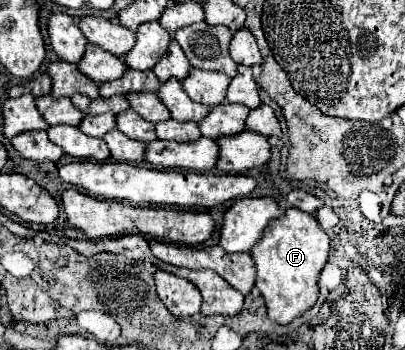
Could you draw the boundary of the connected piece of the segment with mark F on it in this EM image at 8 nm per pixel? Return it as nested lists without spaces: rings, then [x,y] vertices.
[[[286,209],[286,213],[278,219],[272,219],[264,231],[264,239],[260,239],[250,255],[254,259],[254,267],[256,267],[256,287],[262,293],[264,301],[266,301],[266,309],[268,309],[268,317],[274,323],[286,325],[290,323],[294,317],[298,317],[300,313],[304,313],[306,309],[310,309],[316,299],[318,299],[318,275],[322,271],[322,267],[328,261],[328,235],[324,231],[320,231],[318,221],[314,215],[304,213],[300,209]]]

